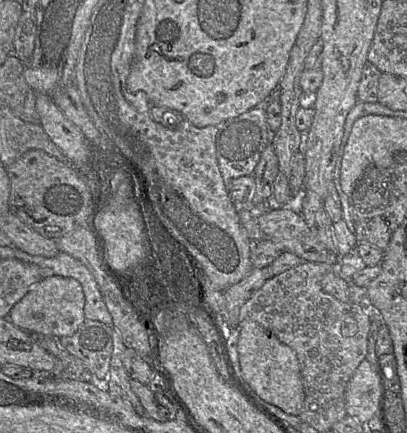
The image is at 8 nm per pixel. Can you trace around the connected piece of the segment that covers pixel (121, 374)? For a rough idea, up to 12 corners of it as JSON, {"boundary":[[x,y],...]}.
{"boundary":[[114,329],[106,391],[146,416],[122,361],[126,347]]}

